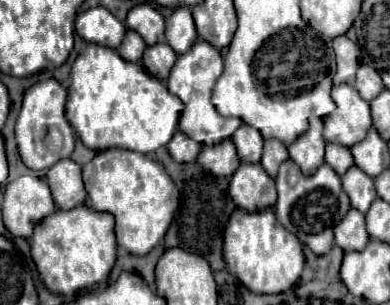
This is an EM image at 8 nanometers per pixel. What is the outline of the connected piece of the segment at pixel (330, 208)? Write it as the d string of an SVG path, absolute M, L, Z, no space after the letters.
M287 160L279 168L279 174L275 178L279 200L275 204L275 216L277 220L295 234L303 244L307 244L313 254L323 256L333 246L333 228L345 218L351 204L347 198L347 192L341 186L341 178L331 170L331 166L323 164L319 170L311 176L303 176L299 166L295 162Z

